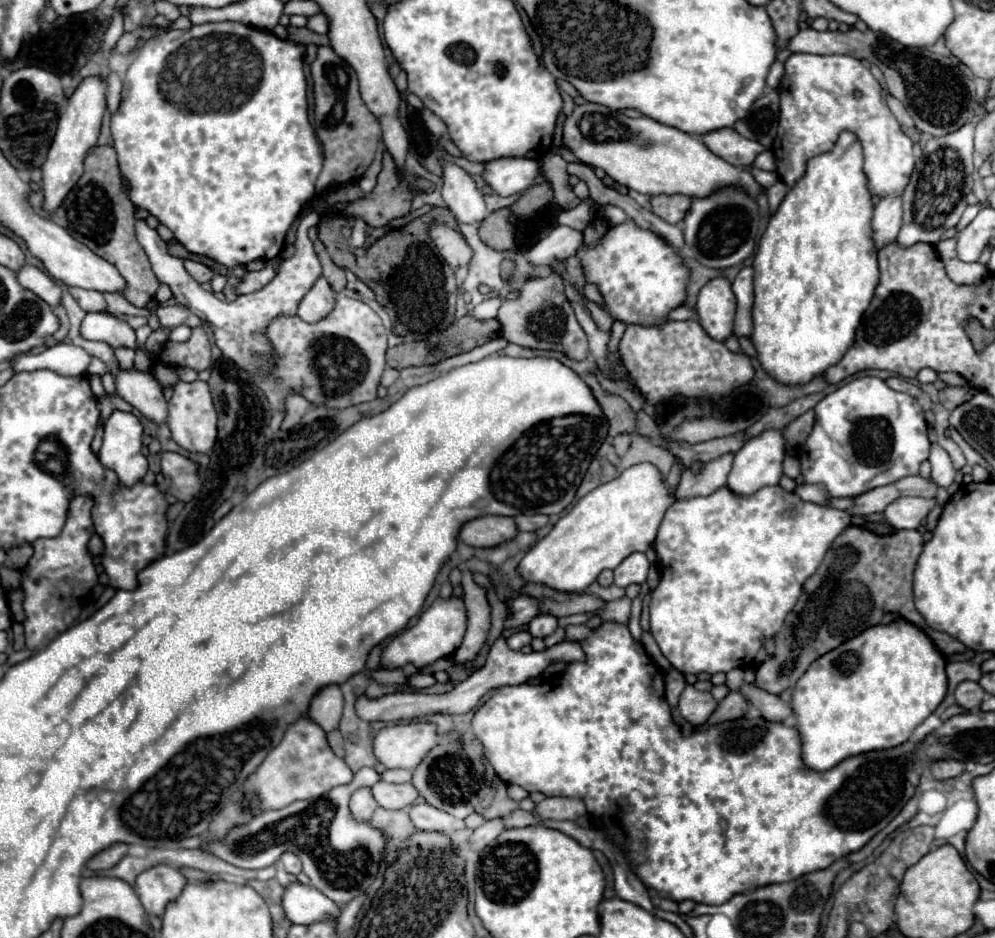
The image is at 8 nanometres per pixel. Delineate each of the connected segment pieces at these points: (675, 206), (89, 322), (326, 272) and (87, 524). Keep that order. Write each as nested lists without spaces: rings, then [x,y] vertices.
[[[653,196],[651,198],[651,208],[653,214],[663,218],[669,224],[677,224],[685,218],[687,210],[691,206],[691,198],[689,196]]]
[[[87,314],[81,324],[81,336],[87,340],[104,339],[112,348],[126,345],[137,348],[135,332],[113,314]]]
[[[311,228],[311,230],[309,230],[309,236],[311,236],[311,240],[313,240],[315,254],[317,254],[321,266],[323,266],[323,276],[327,278],[327,282],[331,284],[331,288],[333,288],[335,292],[341,292],[341,290],[345,288],[345,270],[339,268],[339,266],[329,258],[325,246],[323,246],[321,240],[317,238],[317,228]]]
[[[83,496],[73,498],[63,532],[57,538],[33,542],[35,554],[29,560],[27,568],[23,570],[23,592],[25,592],[23,608],[25,608],[25,614],[27,614],[27,620],[23,622],[23,626],[25,626],[25,644],[31,650],[45,648],[57,634],[67,630],[69,624],[79,616],[79,610],[81,610],[81,602],[75,598],[75,594],[81,594],[81,598],[83,598],[87,594],[87,590],[91,590],[97,584],[97,572],[95,572],[95,566],[93,566],[93,558],[87,552],[87,542],[95,532],[93,522],[91,522],[91,506],[93,506],[93,500],[89,496],[87,498],[83,498]]]

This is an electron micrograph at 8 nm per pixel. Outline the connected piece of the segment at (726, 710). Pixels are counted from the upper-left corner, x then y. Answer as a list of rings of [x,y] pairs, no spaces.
[[[729,692],[721,702],[719,702],[719,708],[709,716],[707,724],[705,726],[711,726],[711,724],[717,724],[717,722],[723,722],[723,720],[735,720],[735,718],[741,718],[745,716],[749,710],[749,702],[745,700],[745,696],[741,692]]]

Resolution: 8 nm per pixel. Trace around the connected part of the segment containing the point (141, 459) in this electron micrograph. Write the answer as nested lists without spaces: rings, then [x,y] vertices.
[[[115,410],[105,422],[103,446],[99,460],[105,468],[117,472],[123,486],[139,482],[147,472],[147,458],[141,454],[143,448],[143,424],[131,412]]]

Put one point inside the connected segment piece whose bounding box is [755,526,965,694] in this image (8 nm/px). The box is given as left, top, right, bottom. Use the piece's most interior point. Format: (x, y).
(857, 571)

